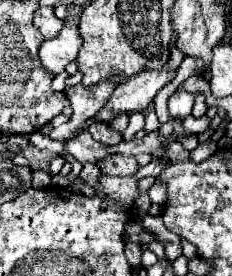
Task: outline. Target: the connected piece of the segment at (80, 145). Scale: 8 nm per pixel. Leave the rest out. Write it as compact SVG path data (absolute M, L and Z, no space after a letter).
M82 130L78 136L70 138L64 142L66 150L76 156L78 162L98 162L102 160L106 154L112 154L112 146L104 146L100 142L96 142L88 130Z

